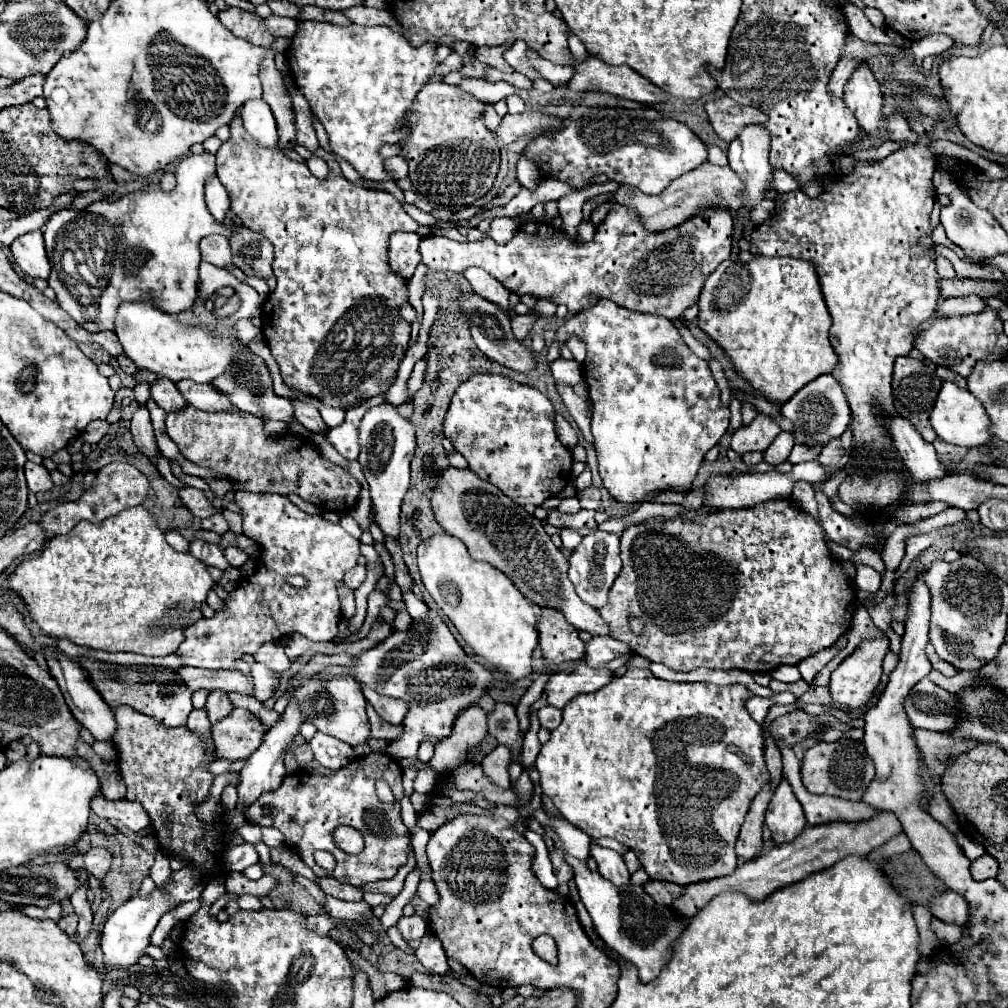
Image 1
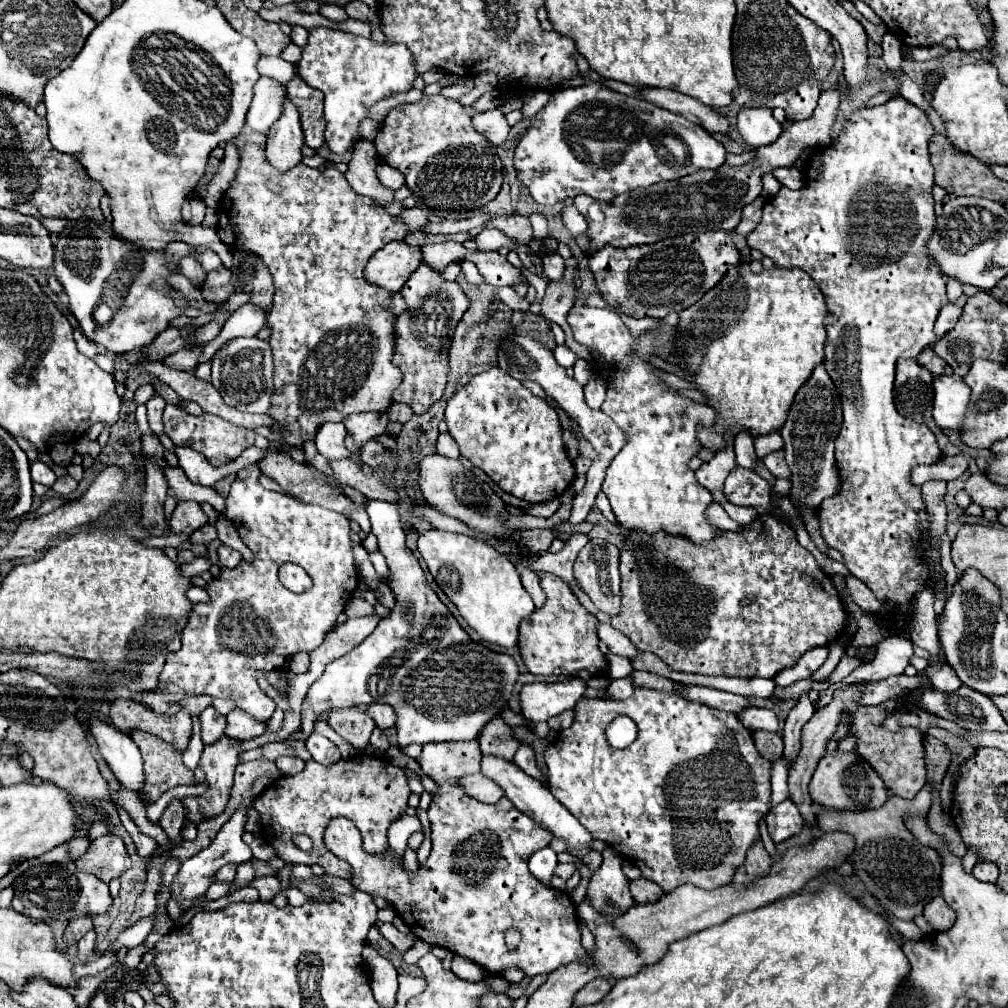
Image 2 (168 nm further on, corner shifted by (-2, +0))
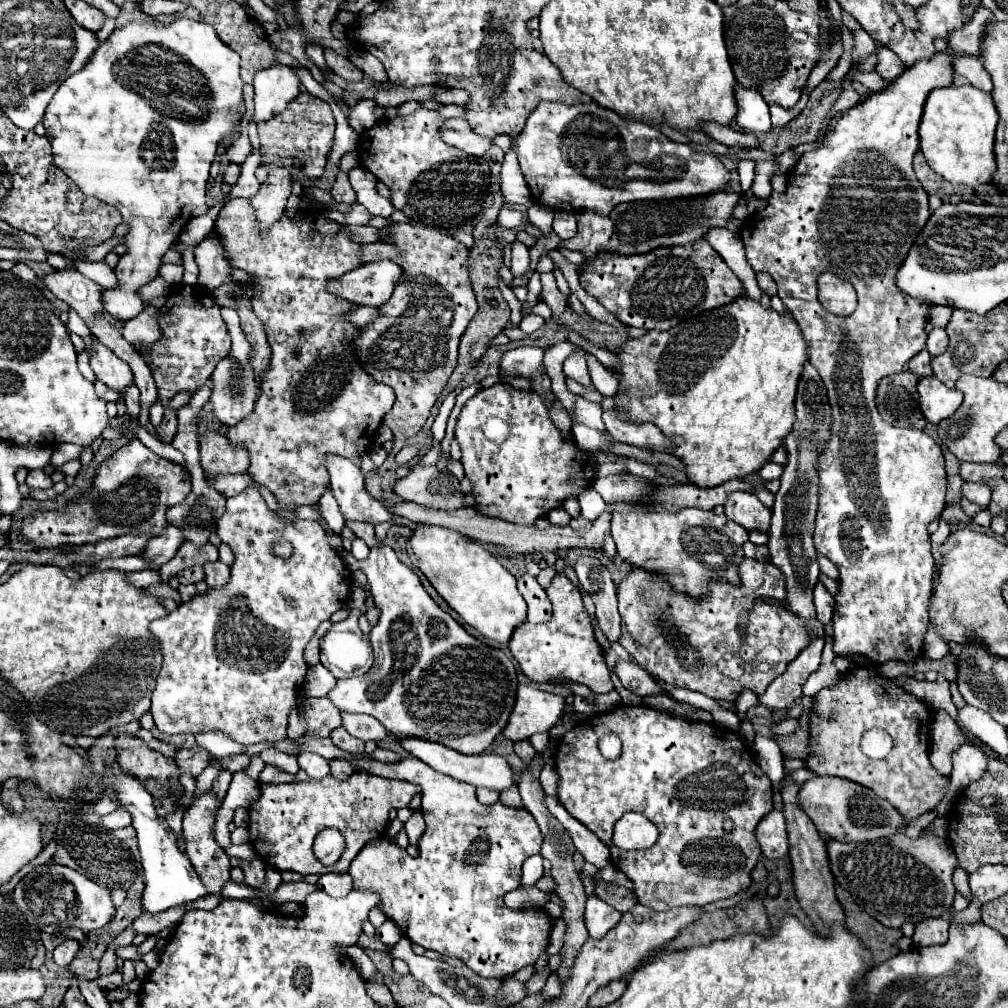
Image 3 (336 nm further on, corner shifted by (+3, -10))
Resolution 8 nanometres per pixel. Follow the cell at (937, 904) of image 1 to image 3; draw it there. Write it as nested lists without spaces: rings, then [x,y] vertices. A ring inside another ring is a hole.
[[[928,918],[916,926],[912,940],[916,946],[940,946],[948,940],[948,928],[948,918]]]

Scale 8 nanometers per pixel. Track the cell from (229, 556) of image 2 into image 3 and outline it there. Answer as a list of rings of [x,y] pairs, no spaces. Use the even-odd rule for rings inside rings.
[[[220,560],[216,562],[208,562],[202,566],[204,568],[204,580],[208,584],[208,588],[220,588],[220,586],[226,586],[228,584],[228,578],[230,578],[230,568],[226,564],[222,564]]]

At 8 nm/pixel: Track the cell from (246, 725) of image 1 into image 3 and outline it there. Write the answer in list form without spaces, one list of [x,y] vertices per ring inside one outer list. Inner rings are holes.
[[[206,792],[200,798],[196,798],[196,802],[184,812],[184,826],[182,826],[182,836],[186,842],[186,854],[192,860],[192,866],[196,870],[196,874],[200,874],[200,880],[204,882],[204,886],[208,886],[208,894],[220,894],[220,886],[224,886],[224,882],[230,880],[230,858],[226,856],[226,852],[216,844],[214,836],[212,836],[212,826],[214,826],[214,814],[220,808],[214,792]]]

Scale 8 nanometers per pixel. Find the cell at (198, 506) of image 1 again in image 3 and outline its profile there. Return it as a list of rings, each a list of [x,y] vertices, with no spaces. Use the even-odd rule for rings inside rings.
[[[168,524],[166,532],[162,536],[152,538],[152,542],[148,542],[148,546],[144,548],[144,554],[140,554],[140,556],[152,564],[152,570],[158,570],[162,564],[166,564],[168,560],[174,558],[176,550],[182,542],[184,542],[184,538],[182,538],[180,528],[174,524]]]

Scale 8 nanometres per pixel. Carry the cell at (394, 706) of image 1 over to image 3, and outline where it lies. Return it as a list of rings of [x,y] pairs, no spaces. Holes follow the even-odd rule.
[[[342,712],[342,726],[360,740],[382,740],[386,738],[386,728],[380,726],[380,722],[366,714],[344,714]]]

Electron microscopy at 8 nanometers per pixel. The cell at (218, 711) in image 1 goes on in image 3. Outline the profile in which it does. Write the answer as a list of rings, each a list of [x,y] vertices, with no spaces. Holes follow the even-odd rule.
[[[194,746],[192,750],[180,750],[174,756],[174,762],[176,766],[180,766],[182,774],[190,774],[196,778],[208,766],[208,752],[200,746]]]

